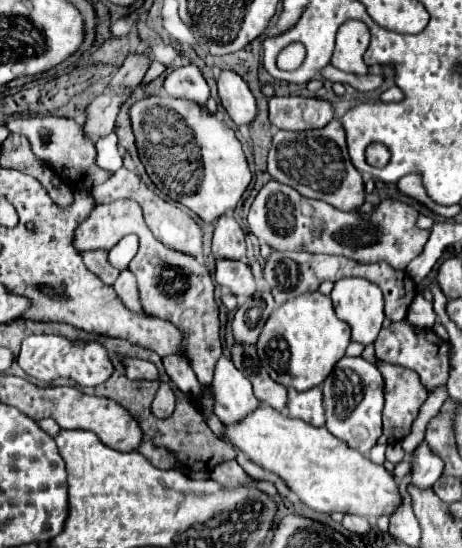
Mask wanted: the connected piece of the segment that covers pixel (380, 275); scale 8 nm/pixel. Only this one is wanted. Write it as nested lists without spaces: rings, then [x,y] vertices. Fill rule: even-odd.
[[[339,258],[339,268],[333,276],[335,280],[347,278],[347,276],[361,276],[377,284],[385,296],[385,316],[393,322],[403,320],[407,316],[407,310],[417,296],[417,286],[411,280],[411,276],[403,270],[395,270],[387,266],[387,262],[375,262],[375,264],[359,264],[349,258]]]

